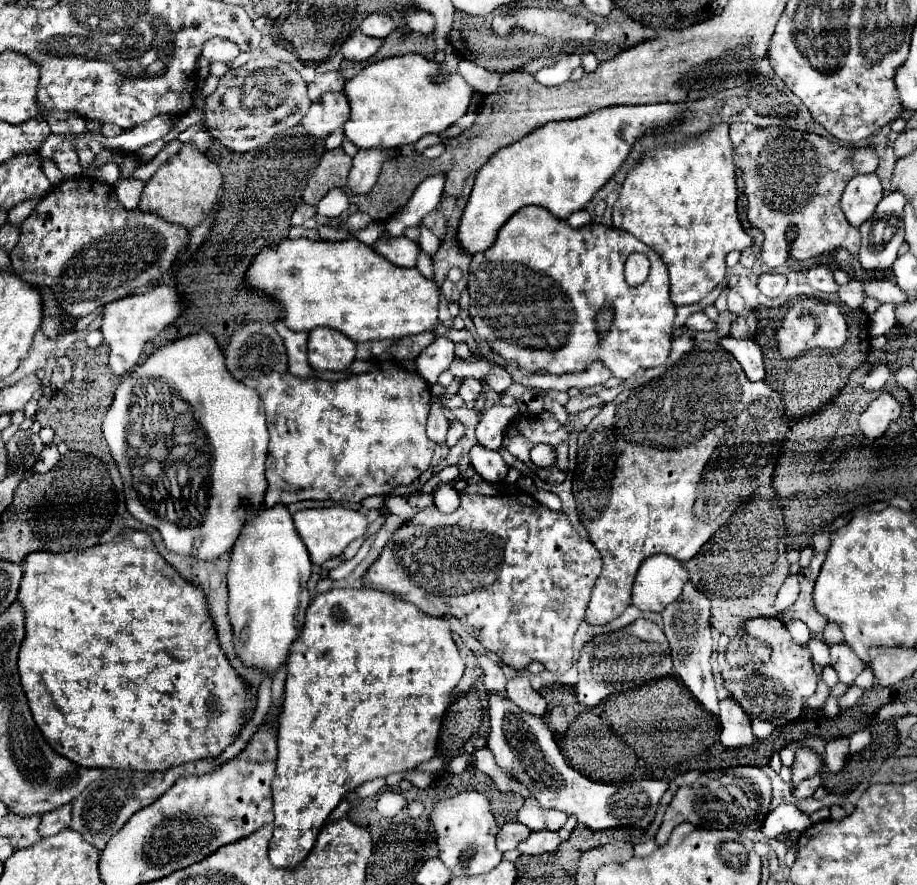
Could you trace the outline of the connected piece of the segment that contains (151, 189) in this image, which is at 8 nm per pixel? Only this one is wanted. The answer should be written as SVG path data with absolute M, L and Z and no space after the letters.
M186 142L178 154L168 158L160 170L146 182L144 194L140 200L140 210L150 210L164 218L166 222L180 224L186 230L194 230L200 226L214 204L218 202L218 192L222 188L222 172L220 168L206 158L192 142Z

